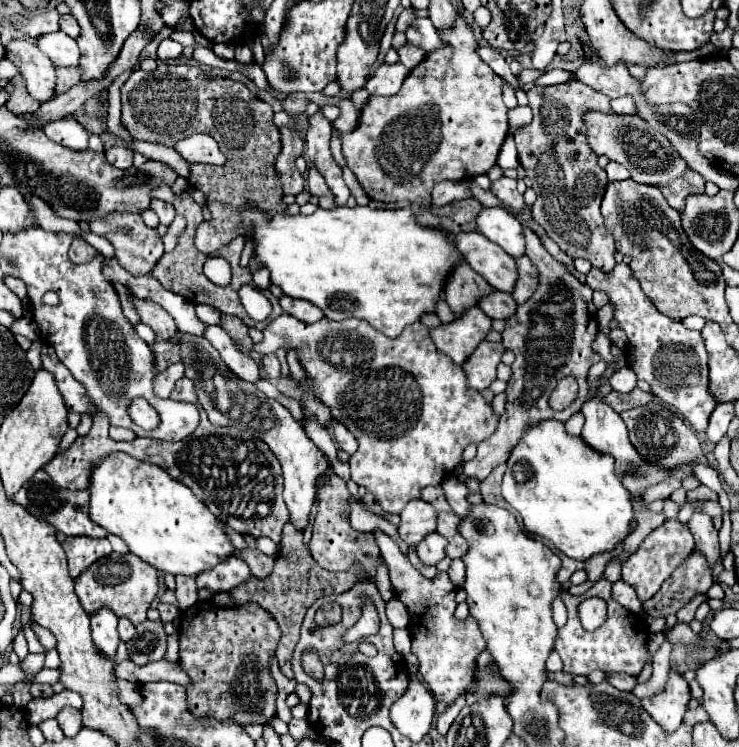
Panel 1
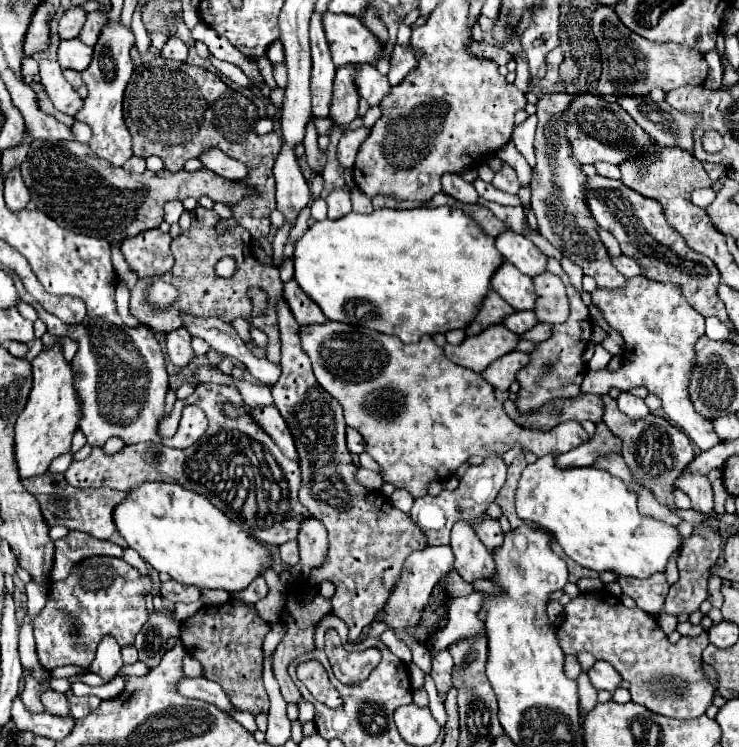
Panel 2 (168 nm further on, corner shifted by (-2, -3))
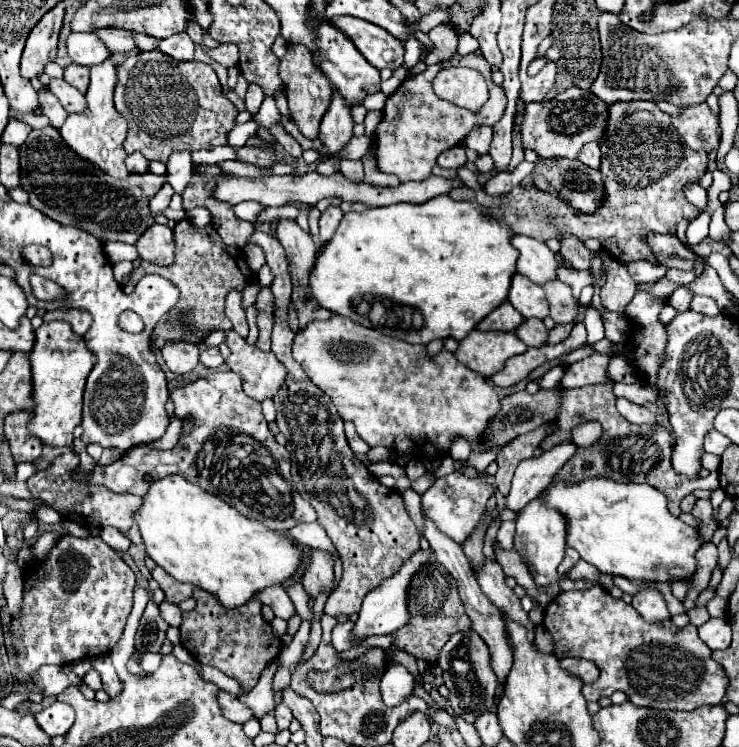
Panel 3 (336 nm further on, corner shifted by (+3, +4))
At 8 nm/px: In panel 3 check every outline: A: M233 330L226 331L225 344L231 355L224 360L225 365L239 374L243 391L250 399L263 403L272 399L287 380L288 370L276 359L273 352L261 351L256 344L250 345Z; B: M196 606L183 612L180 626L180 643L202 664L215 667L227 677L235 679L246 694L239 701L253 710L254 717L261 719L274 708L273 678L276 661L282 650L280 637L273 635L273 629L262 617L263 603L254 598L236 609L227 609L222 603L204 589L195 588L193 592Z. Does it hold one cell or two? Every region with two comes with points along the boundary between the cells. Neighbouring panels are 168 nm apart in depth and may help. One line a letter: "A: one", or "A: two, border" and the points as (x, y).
A: one
B: two, border (275, 662), (271, 662), (262, 671), (256, 683), (246, 692)

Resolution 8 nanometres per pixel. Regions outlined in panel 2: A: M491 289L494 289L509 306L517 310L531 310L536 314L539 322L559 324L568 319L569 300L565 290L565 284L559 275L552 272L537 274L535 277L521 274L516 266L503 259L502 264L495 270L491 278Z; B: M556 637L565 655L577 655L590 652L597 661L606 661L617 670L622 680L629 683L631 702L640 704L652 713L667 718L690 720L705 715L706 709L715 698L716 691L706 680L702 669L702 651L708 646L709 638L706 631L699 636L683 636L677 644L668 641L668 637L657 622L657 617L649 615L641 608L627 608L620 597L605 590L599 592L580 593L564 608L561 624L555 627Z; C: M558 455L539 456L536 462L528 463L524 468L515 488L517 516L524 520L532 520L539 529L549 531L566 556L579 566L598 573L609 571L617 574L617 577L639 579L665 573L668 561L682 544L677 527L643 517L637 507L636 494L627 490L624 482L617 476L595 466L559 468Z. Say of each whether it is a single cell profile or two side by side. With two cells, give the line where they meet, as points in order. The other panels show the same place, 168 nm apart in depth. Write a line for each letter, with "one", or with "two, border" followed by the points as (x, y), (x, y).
A: two, border (533, 277), (532, 283), (536, 295), (533, 310)
B: one
C: one

